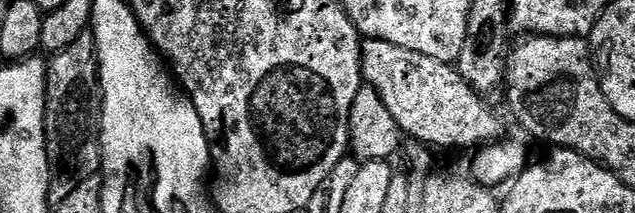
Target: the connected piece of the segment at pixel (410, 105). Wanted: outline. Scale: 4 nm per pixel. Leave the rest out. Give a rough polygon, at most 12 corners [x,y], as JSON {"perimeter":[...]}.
{"perimeter":[[361,43],[361,77],[430,148],[491,145],[499,120],[451,63]]}

